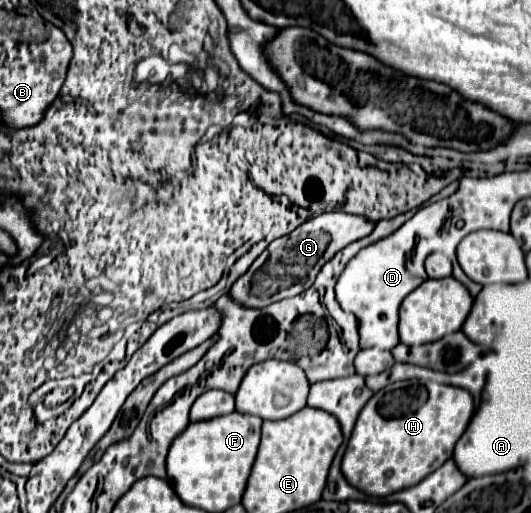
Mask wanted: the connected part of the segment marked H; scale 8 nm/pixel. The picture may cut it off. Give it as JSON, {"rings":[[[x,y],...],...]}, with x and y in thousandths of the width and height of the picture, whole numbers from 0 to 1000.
{"rings":[[[785,739],[736,747],[702,766],[680,797],[646,887],[646,930],[661,949],[702,969],[778,949],[853,887],[853,871],[872,848],[891,797],[887,766],[868,754],[800,750]]]}

